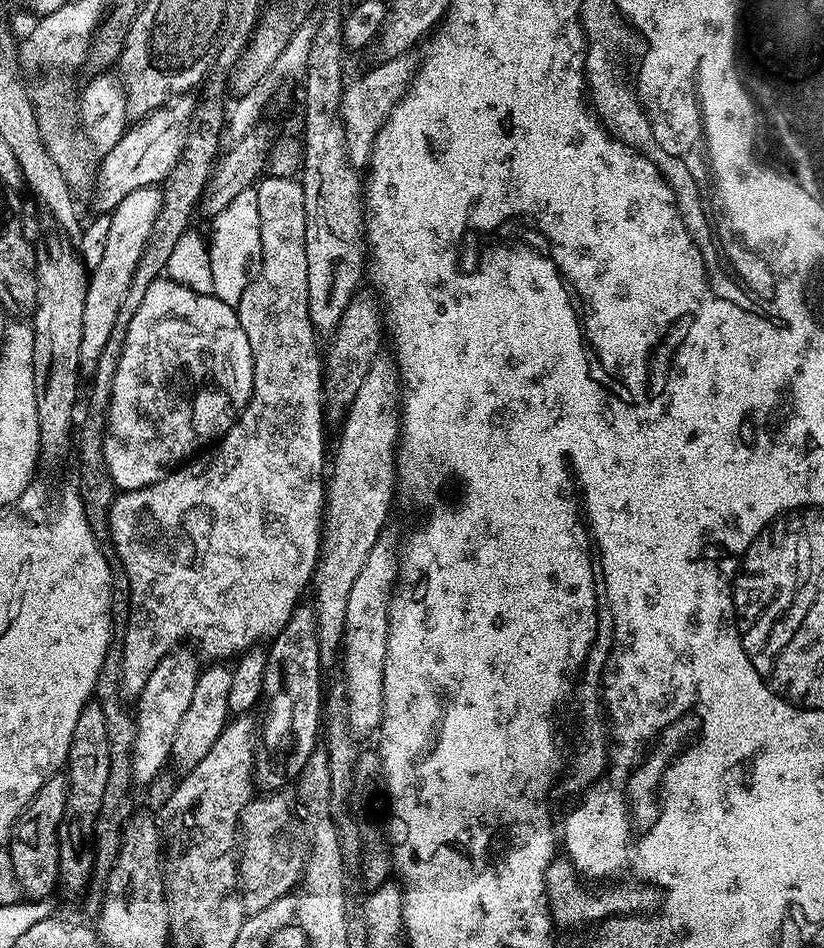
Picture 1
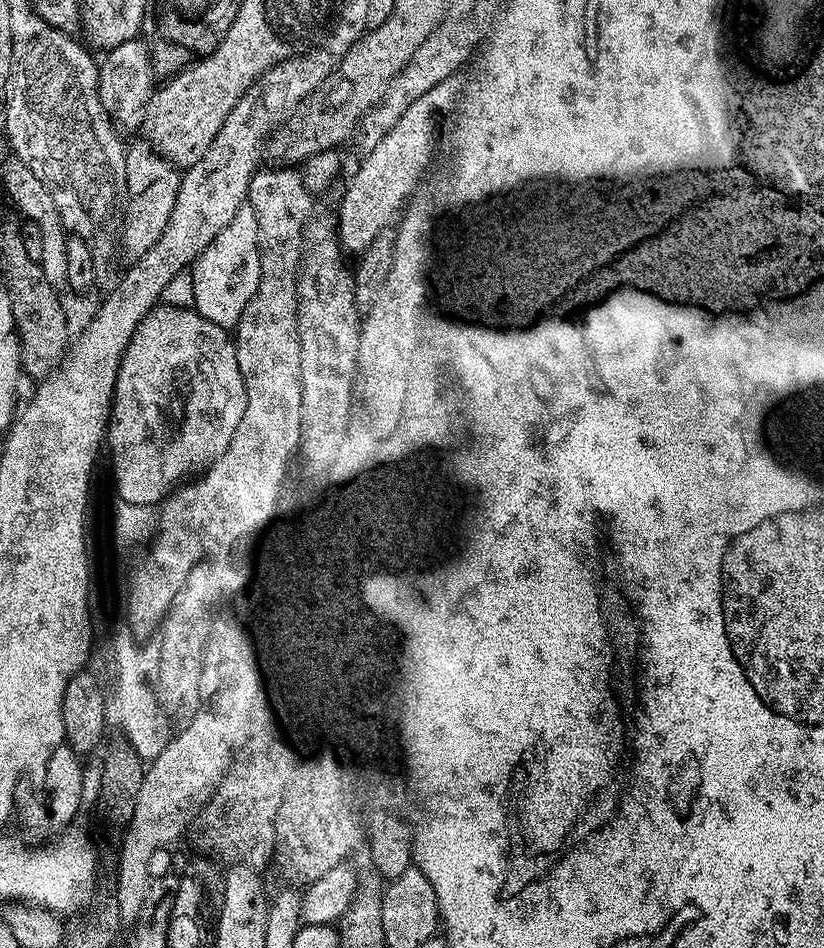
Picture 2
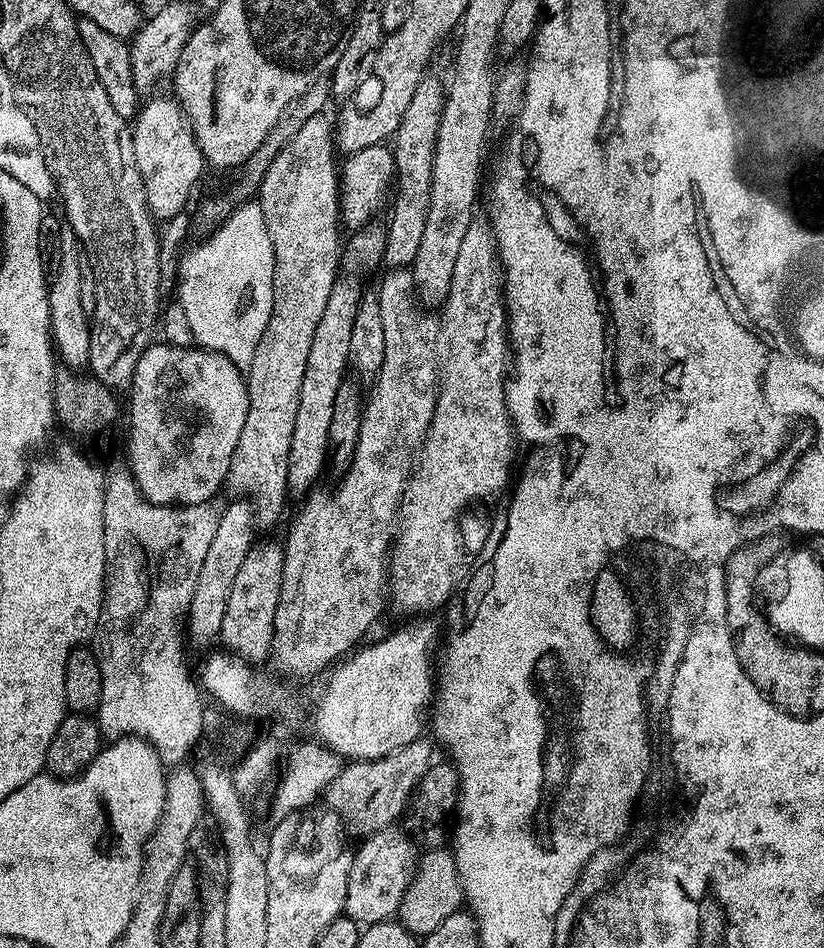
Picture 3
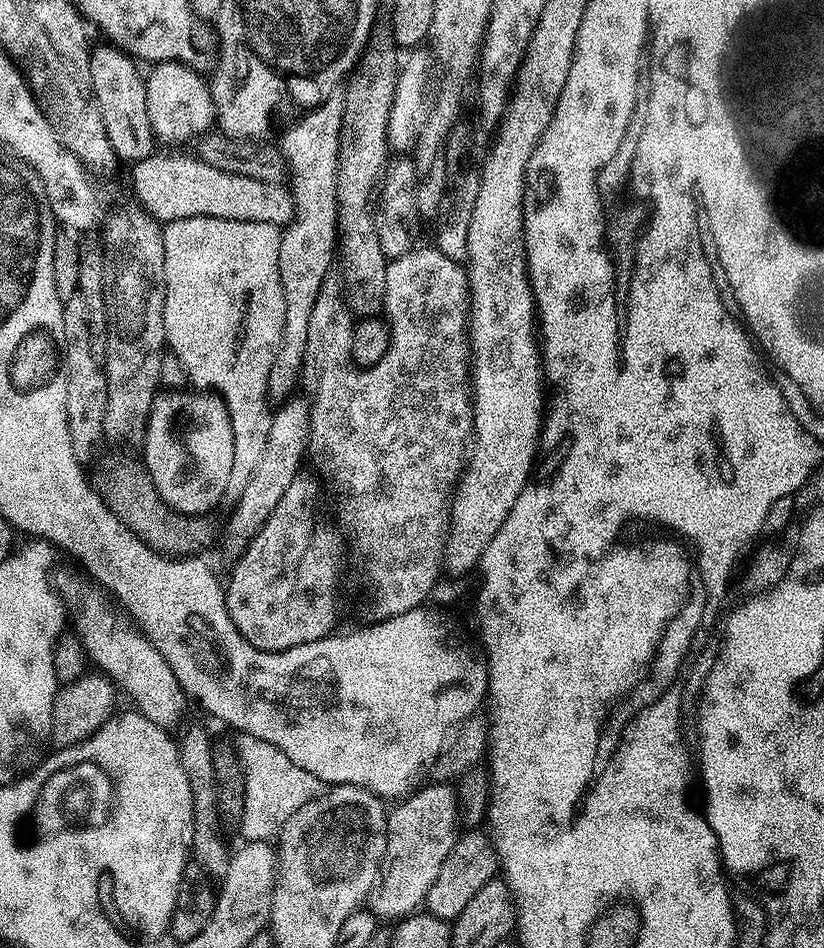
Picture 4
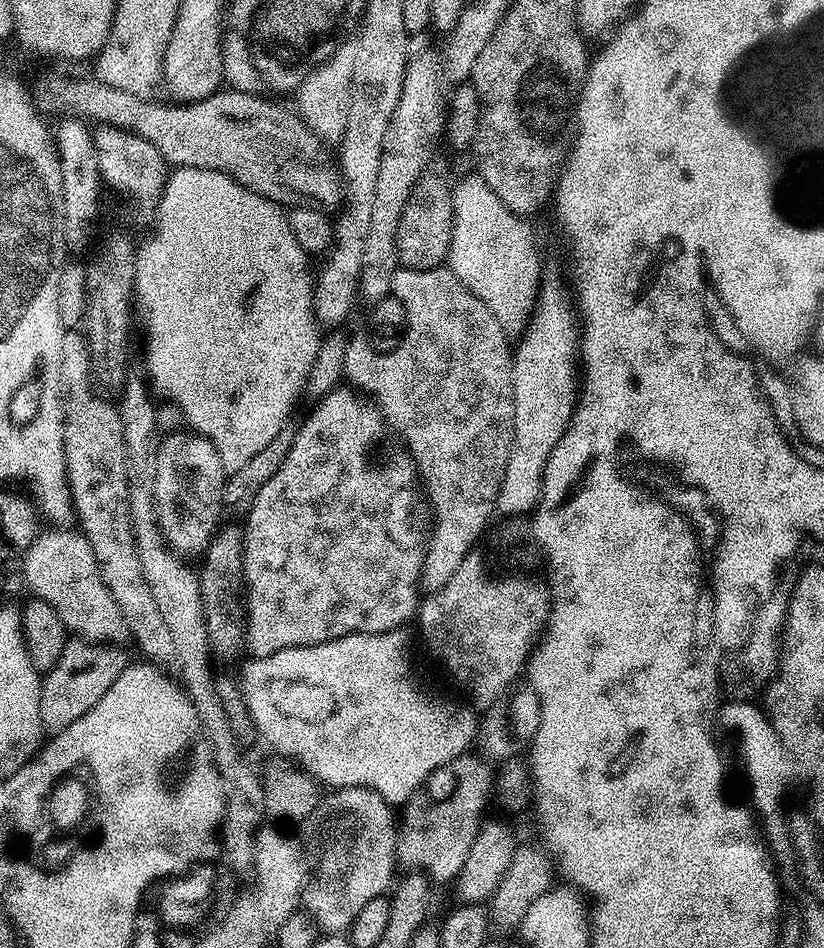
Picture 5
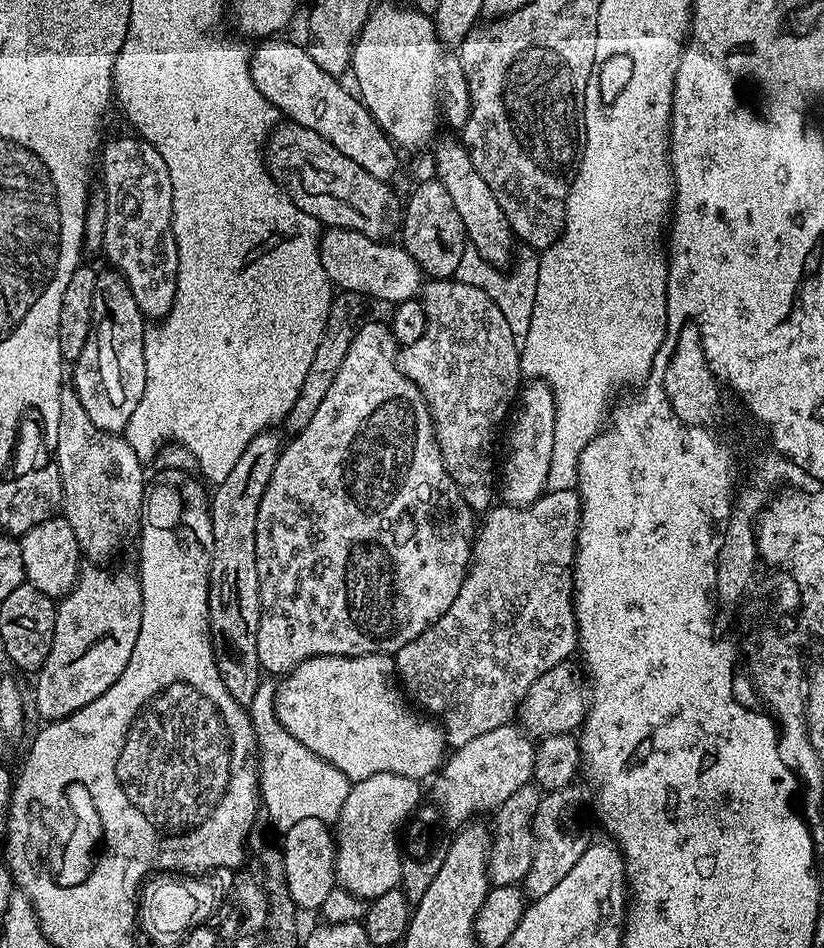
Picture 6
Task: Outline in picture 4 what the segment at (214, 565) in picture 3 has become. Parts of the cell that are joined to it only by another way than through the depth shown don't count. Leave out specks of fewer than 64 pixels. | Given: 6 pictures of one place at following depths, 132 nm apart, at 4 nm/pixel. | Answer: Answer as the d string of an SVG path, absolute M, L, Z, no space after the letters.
M296 394L285 399L280 409L272 412L270 435L266 437L266 450L262 450L262 458L258 458L258 466L254 474L250 474L250 482L246 482L246 490L238 498L238 502L231 509L232 514L223 525L222 545L224 552L231 558L239 558L248 548L252 537L270 518L274 506L282 502L282 494L290 490L290 482L301 475L300 463L306 460L308 435L310 434L310 403L303 395Z

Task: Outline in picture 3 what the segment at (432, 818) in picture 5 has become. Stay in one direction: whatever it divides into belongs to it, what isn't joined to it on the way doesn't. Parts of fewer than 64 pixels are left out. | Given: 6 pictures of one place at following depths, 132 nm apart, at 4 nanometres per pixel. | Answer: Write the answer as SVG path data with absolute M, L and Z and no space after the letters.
M400 826L387 828L367 837L361 843L364 845L355 849L348 879L346 915L361 926L377 924L395 917L400 911L400 903L416 875L418 863L417 841L405 832Z

